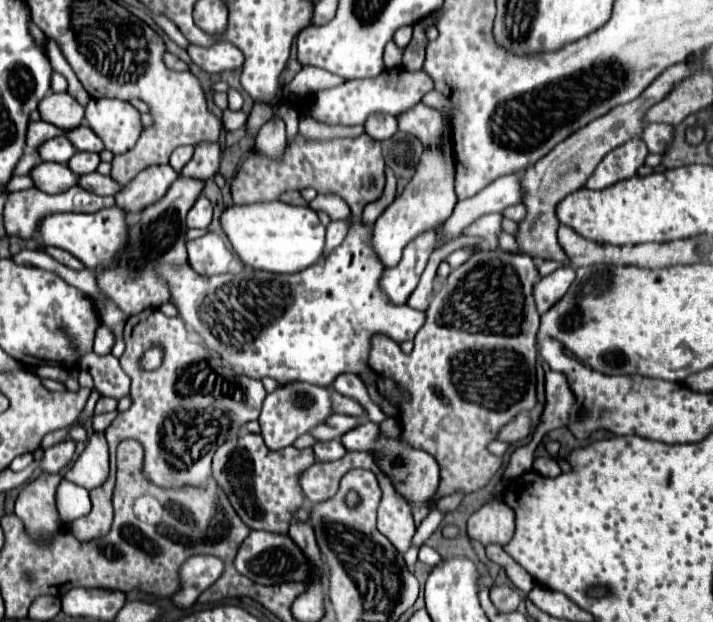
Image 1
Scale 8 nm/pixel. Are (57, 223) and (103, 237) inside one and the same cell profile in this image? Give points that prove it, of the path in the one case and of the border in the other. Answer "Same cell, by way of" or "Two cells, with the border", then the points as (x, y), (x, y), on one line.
Same cell, by way of (59, 234)

